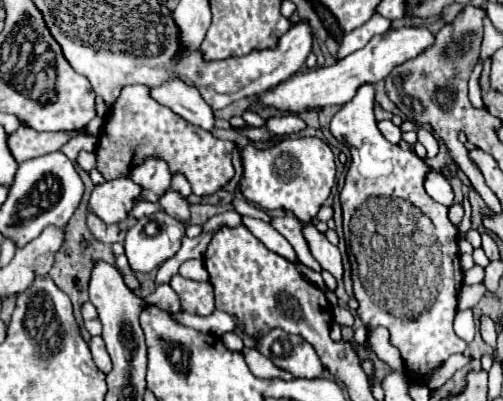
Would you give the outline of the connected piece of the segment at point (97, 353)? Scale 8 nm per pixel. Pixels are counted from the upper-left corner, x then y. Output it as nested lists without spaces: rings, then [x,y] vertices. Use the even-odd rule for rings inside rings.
[[[92,336],[92,338],[88,340],[88,346],[90,346],[90,352],[92,352],[92,358],[94,358],[96,366],[98,366],[104,374],[108,374],[108,372],[112,370],[112,364],[110,364],[110,356],[108,356],[108,352],[106,352],[104,340],[102,340],[100,336]]]

